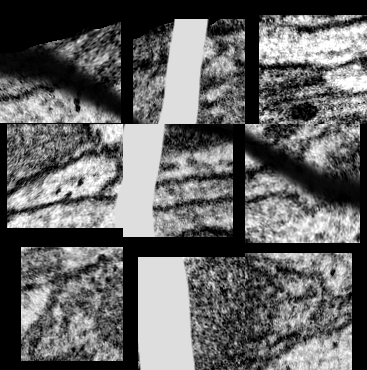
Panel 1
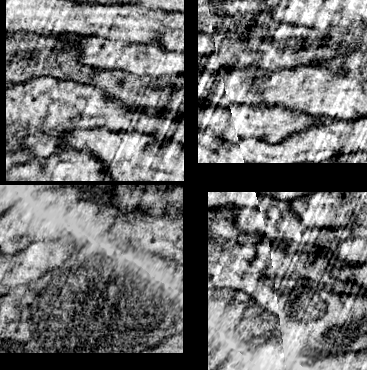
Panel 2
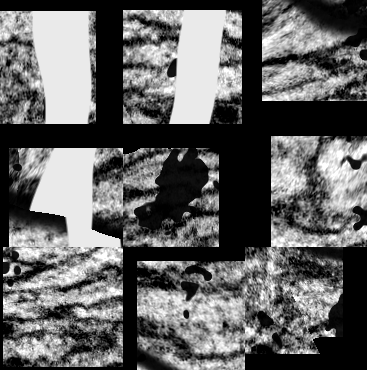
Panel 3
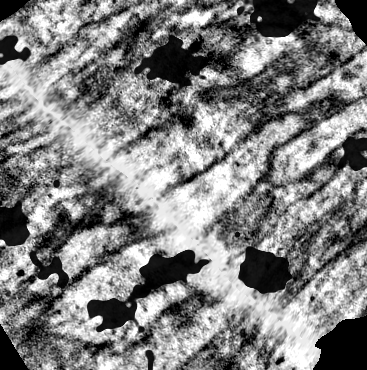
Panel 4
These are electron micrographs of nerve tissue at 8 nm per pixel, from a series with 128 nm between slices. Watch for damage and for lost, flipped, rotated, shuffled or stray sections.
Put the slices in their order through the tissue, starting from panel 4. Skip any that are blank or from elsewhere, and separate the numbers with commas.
4, 3, 2, 1

